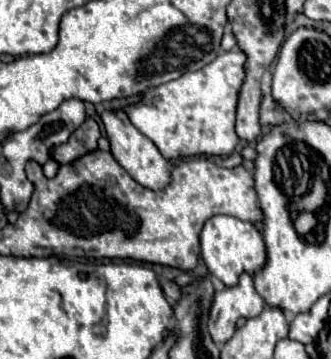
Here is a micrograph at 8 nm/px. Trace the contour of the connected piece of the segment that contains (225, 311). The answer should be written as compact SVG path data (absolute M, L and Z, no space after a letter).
M244 272L236 286L216 292L208 318L208 330L212 340L216 342L230 340L236 330L236 320L242 314L248 314L248 318L252 318L258 316L262 310L264 310L264 300L254 290L252 276Z

